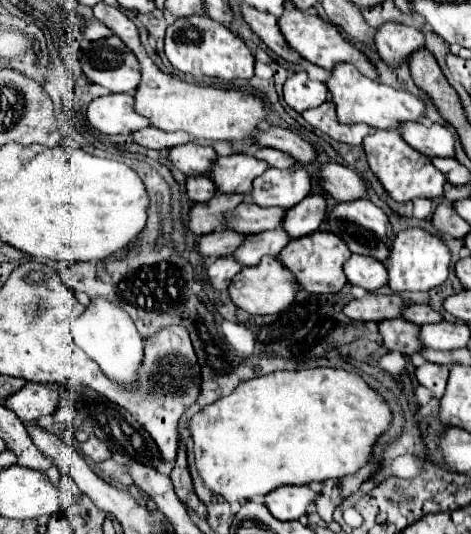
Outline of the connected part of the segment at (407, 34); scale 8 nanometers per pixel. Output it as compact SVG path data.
M385 23L375 33L375 39L377 39L377 51L391 71L407 63L409 57L425 45L425 37L419 29L399 23Z

